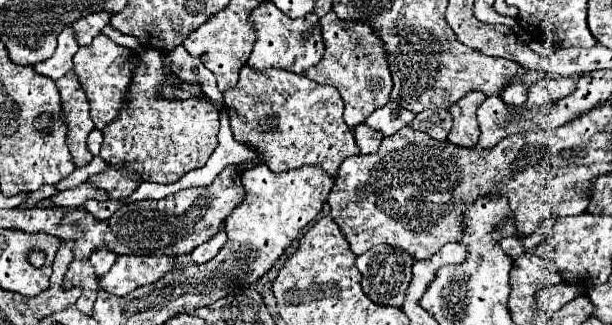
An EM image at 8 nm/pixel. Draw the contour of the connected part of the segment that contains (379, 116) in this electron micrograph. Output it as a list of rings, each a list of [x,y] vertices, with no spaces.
[[[390,101],[384,107],[380,107],[374,113],[370,113],[364,119],[364,125],[372,127],[374,131],[382,131],[384,135],[394,135],[402,127],[410,125],[414,121],[414,117],[416,115],[412,111],[408,111],[406,107],[402,107],[396,101]]]

